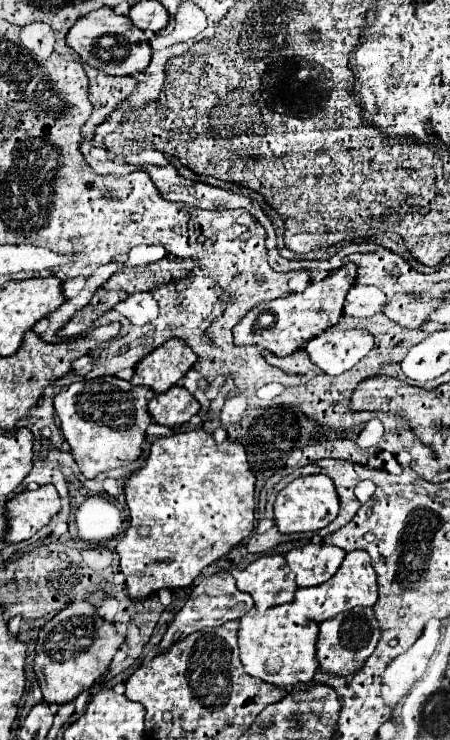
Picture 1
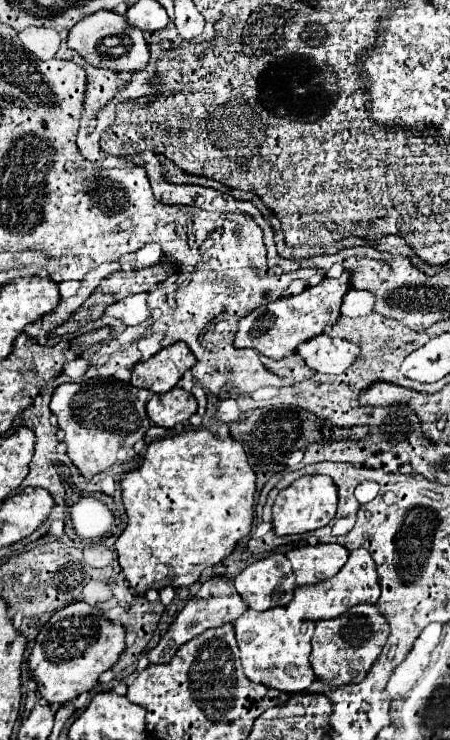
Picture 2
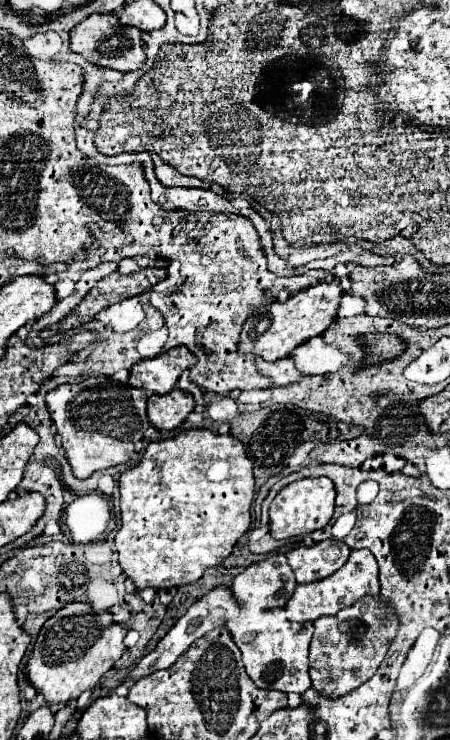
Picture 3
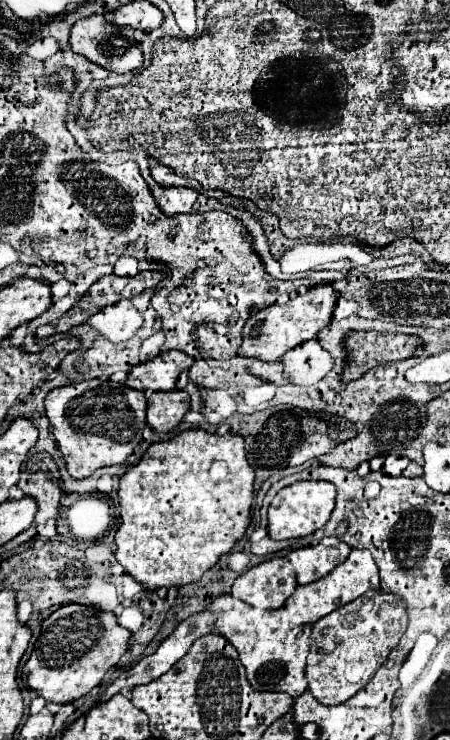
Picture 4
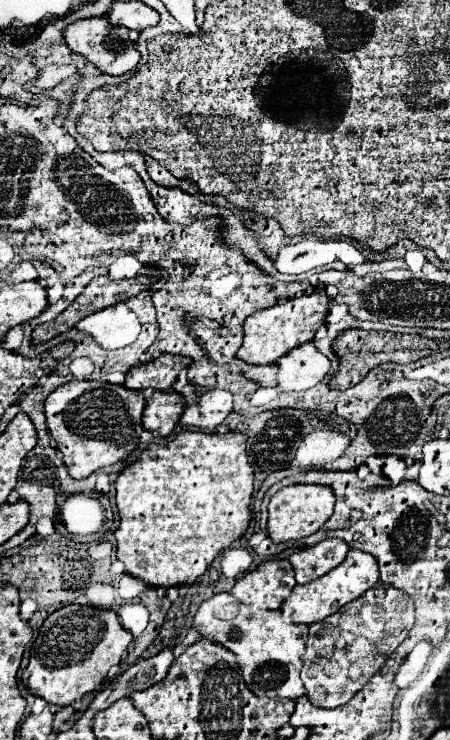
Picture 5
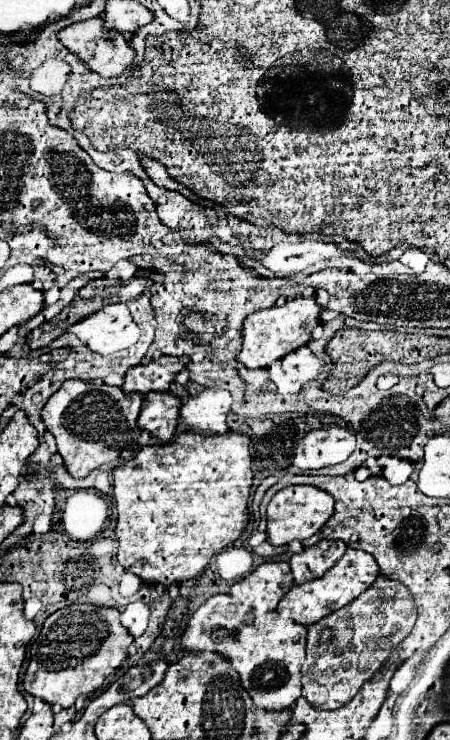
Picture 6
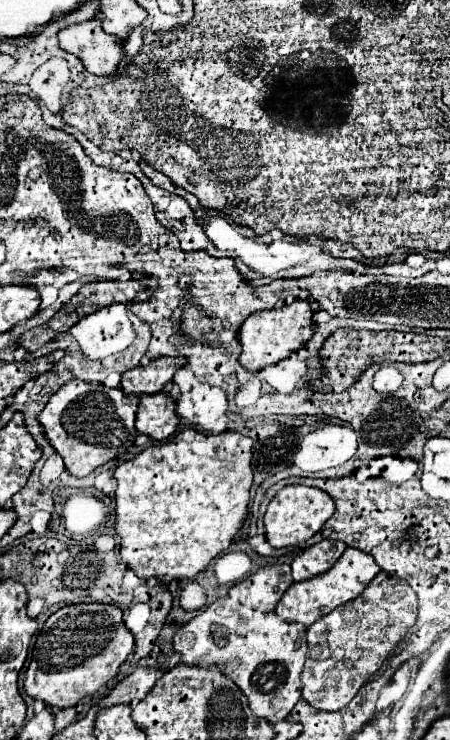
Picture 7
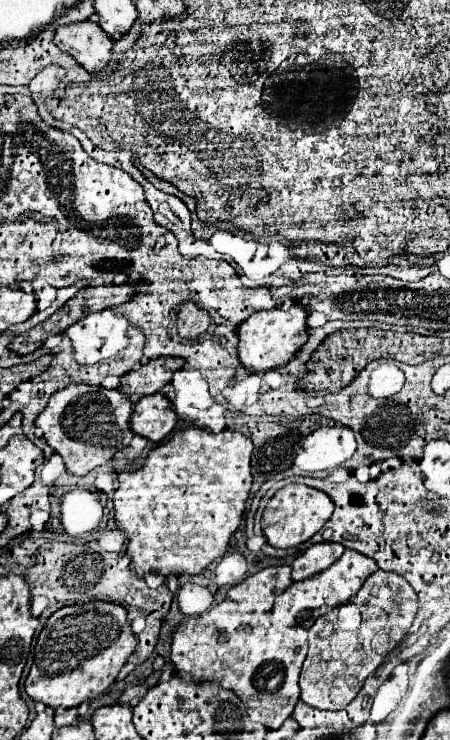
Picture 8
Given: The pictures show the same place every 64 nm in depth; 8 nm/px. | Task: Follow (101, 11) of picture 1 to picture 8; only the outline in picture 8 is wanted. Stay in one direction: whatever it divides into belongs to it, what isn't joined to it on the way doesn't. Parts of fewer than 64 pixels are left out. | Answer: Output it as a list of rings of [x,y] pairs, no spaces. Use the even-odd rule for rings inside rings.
[[[90,20],[60,26],[56,30],[54,42],[62,48],[62,52],[74,56],[74,60],[88,72],[100,72],[108,68],[112,60],[114,40]]]

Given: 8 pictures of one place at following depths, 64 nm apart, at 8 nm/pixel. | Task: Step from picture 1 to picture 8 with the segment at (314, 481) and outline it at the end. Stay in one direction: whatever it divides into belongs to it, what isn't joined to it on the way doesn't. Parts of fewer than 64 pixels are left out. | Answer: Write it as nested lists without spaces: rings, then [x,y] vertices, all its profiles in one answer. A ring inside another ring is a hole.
[[[288,484],[280,488],[266,504],[266,510],[262,514],[262,530],[270,546],[292,548],[310,540],[328,522],[332,512],[334,512],[334,502],[326,496],[326,492],[308,488],[304,484]]]

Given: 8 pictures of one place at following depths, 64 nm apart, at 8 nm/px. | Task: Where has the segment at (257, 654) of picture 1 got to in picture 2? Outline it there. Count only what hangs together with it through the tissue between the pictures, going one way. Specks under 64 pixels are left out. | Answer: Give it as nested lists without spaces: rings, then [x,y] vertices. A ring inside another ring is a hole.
[[[288,606],[272,610],[250,608],[238,620],[234,620],[234,630],[240,646],[244,674],[252,682],[260,682],[266,684],[268,688],[296,694],[304,692],[316,678],[310,664],[310,652],[312,652],[310,640],[314,634],[312,620],[298,618]]]

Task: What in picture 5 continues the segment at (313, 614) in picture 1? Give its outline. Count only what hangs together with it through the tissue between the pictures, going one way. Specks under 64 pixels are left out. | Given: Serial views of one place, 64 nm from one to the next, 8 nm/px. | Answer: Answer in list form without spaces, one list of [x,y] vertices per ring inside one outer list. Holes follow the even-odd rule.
[[[348,550],[348,556],[344,558],[342,564],[338,564],[334,570],[330,570],[328,574],[324,574],[322,578],[308,582],[306,586],[296,584],[292,594],[284,600],[284,604],[280,606],[280,610],[284,612],[284,616],[288,616],[294,624],[314,624],[324,620],[326,616],[334,614],[338,608],[342,608],[344,604],[356,600],[358,596],[362,596],[368,588],[378,584],[378,564],[376,558],[372,558],[368,552],[362,550]]]

